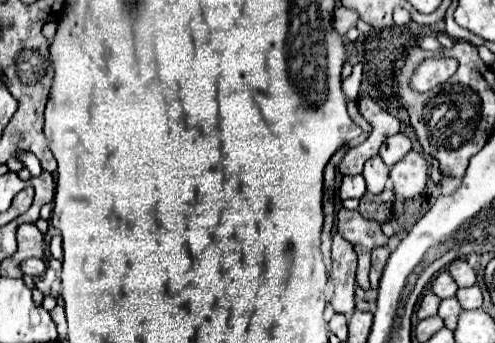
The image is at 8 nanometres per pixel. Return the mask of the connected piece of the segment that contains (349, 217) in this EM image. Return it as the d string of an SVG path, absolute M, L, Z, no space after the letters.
M341 208L337 214L337 232L351 240L357 256L357 284L363 290L369 290L369 268L371 268L371 250L387 244L387 236L381 232L381 226L373 220L365 220L357 210Z

